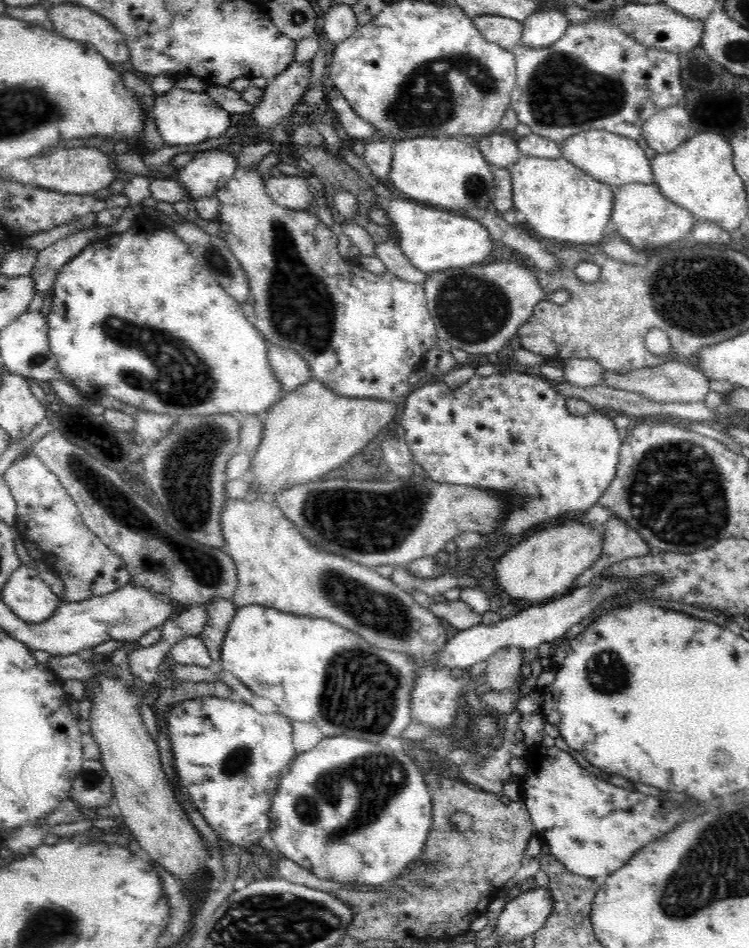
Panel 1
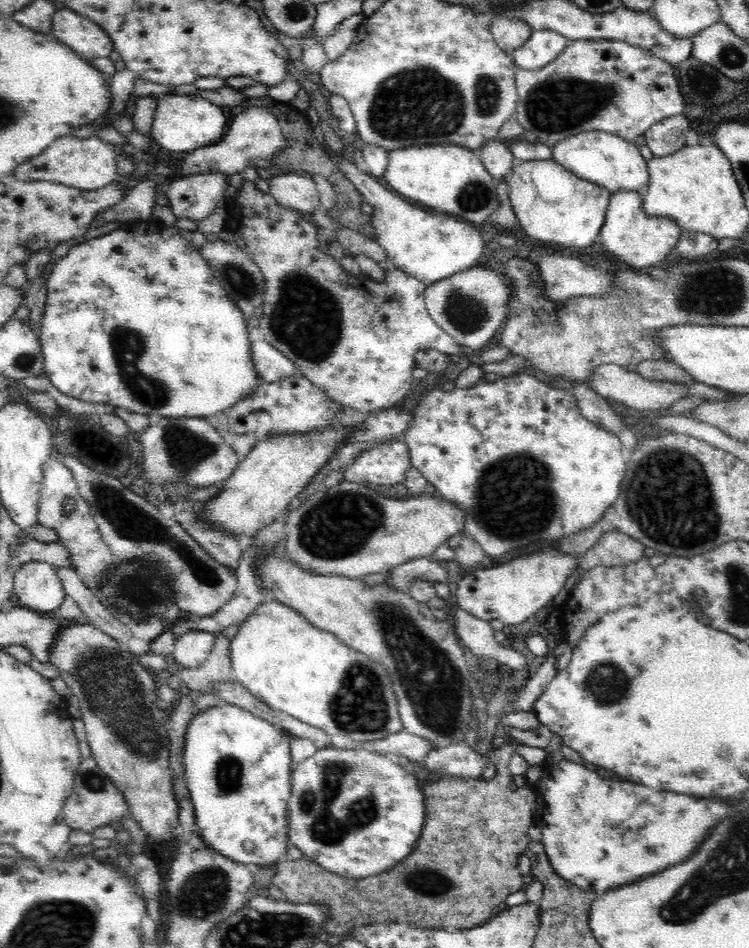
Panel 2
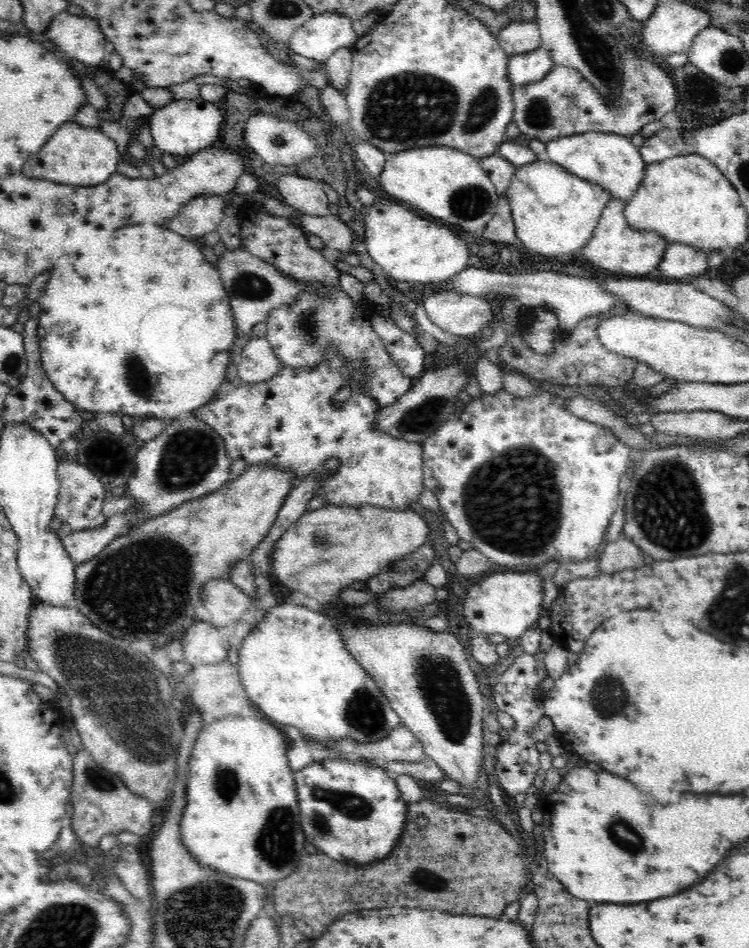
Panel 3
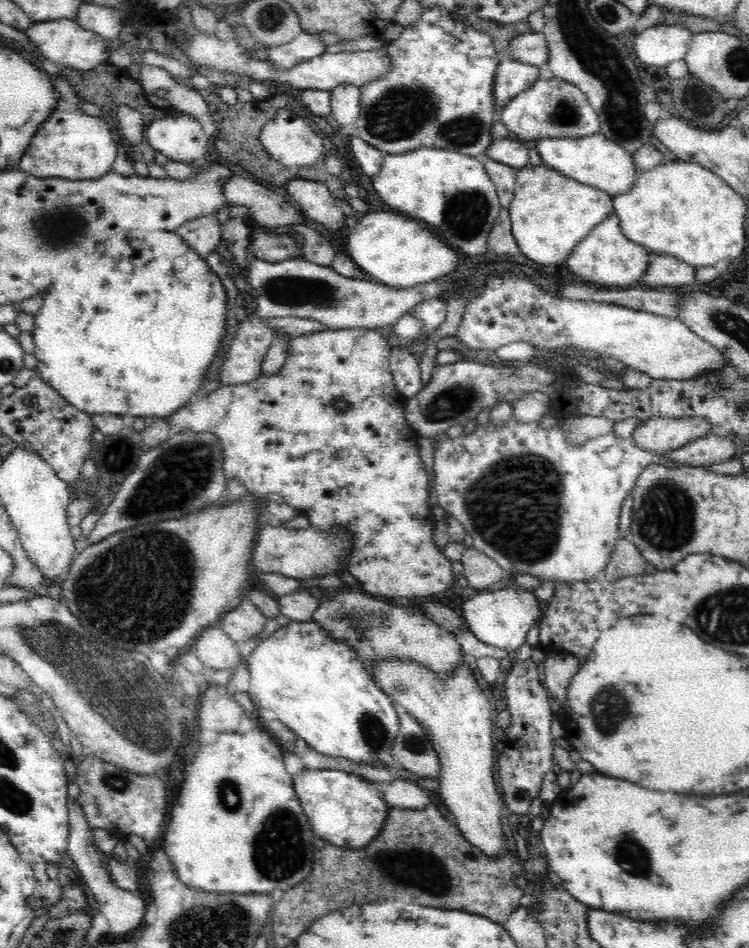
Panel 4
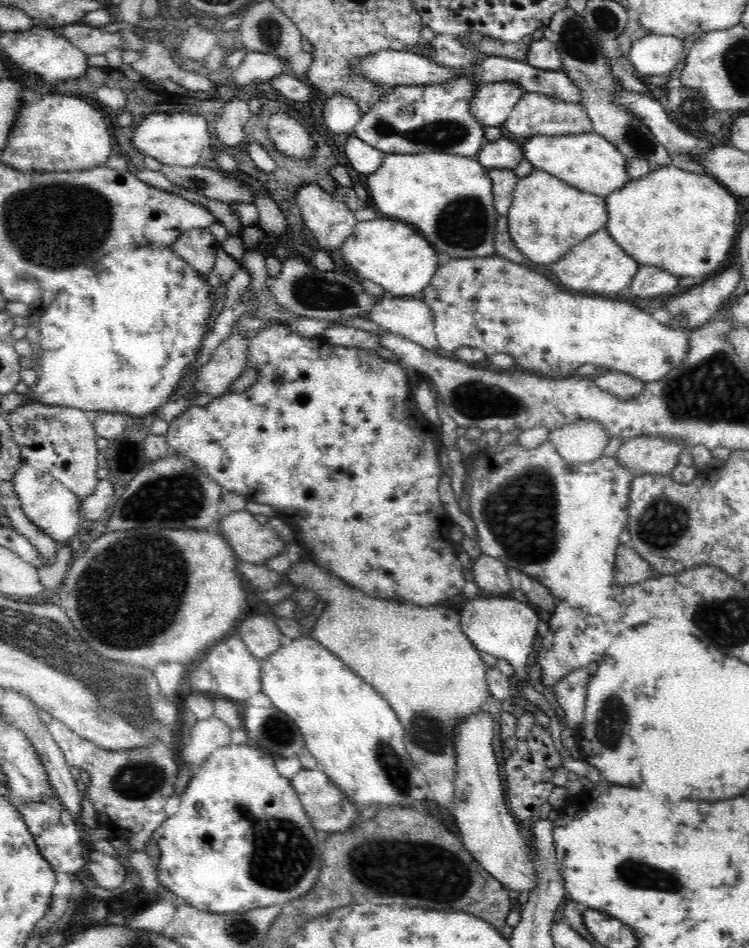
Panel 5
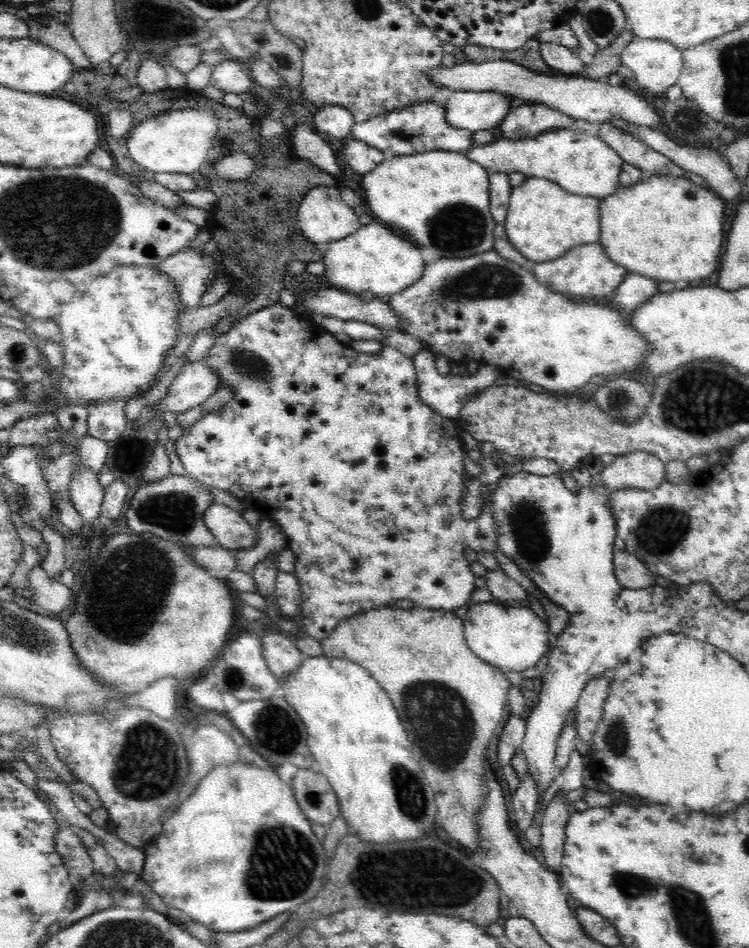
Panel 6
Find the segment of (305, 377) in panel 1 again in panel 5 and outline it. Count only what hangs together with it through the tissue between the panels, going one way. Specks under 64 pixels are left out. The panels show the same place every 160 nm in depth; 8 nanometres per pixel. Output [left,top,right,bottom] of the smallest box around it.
[194,332,250,397]

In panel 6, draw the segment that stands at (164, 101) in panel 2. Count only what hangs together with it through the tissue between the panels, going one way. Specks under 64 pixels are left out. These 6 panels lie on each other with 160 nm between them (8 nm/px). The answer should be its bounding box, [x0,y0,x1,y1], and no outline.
[129,107,221,174]

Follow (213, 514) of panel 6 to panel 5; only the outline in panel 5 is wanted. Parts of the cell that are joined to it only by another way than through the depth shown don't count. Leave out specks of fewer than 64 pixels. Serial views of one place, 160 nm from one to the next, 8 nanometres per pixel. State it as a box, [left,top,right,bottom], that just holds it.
[217,509,287,564]

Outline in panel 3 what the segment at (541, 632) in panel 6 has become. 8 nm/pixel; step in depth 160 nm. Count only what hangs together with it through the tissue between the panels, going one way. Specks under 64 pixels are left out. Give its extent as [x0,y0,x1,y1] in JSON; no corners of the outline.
[463,568,544,642]

